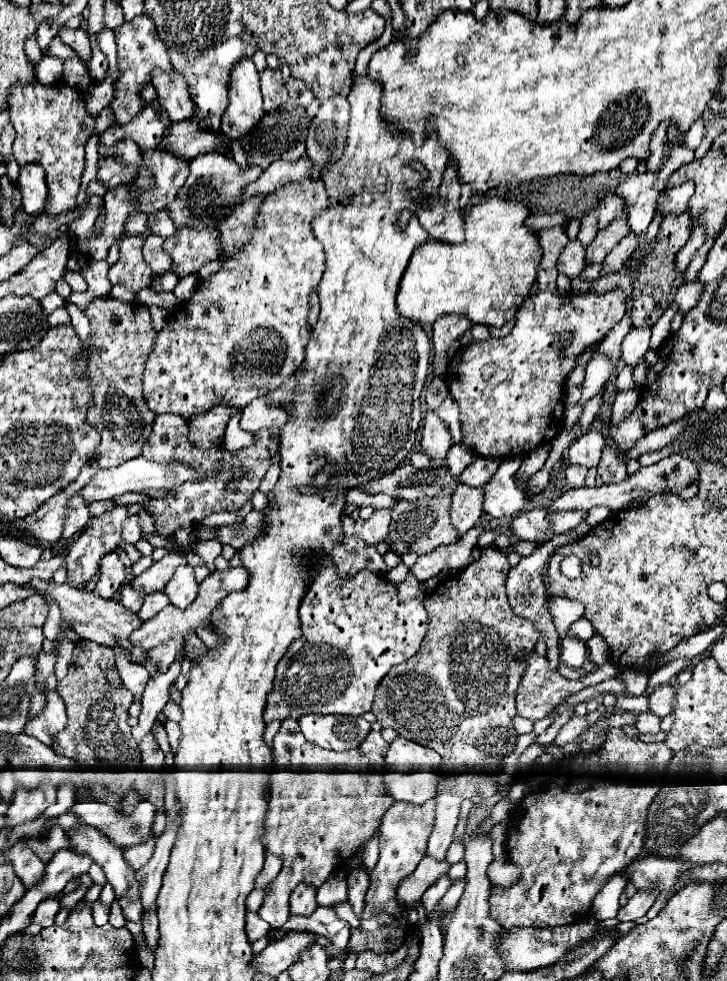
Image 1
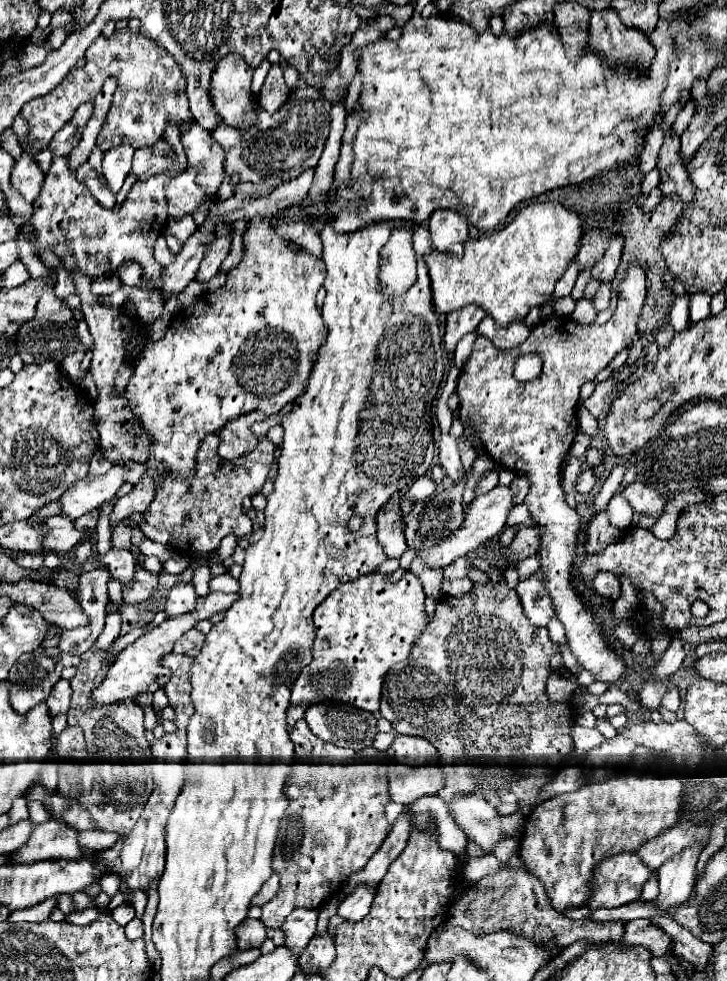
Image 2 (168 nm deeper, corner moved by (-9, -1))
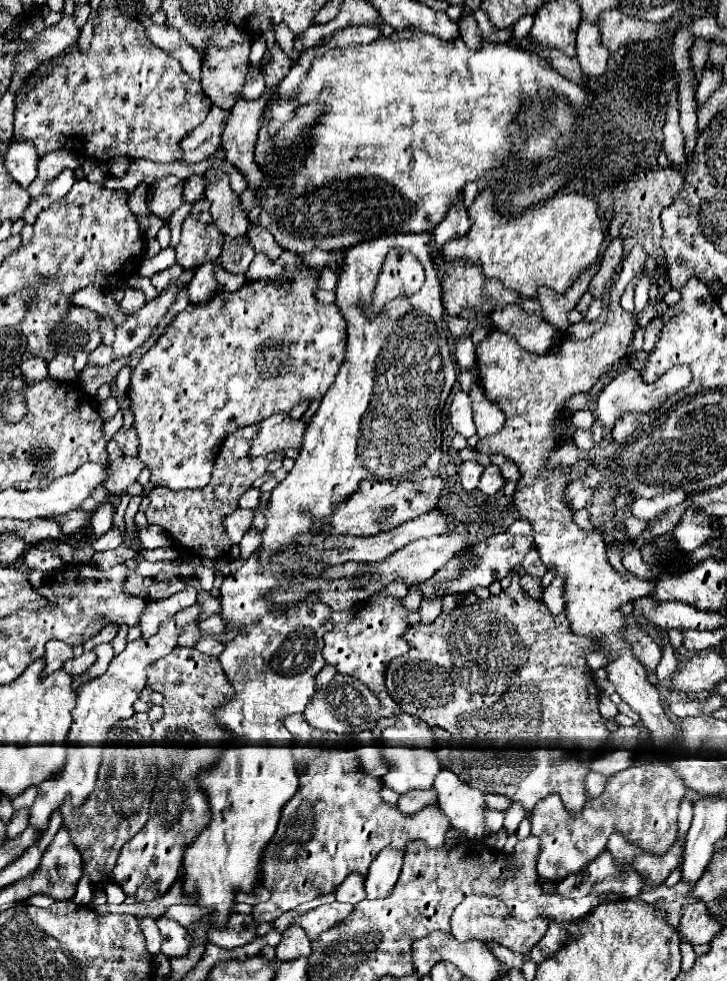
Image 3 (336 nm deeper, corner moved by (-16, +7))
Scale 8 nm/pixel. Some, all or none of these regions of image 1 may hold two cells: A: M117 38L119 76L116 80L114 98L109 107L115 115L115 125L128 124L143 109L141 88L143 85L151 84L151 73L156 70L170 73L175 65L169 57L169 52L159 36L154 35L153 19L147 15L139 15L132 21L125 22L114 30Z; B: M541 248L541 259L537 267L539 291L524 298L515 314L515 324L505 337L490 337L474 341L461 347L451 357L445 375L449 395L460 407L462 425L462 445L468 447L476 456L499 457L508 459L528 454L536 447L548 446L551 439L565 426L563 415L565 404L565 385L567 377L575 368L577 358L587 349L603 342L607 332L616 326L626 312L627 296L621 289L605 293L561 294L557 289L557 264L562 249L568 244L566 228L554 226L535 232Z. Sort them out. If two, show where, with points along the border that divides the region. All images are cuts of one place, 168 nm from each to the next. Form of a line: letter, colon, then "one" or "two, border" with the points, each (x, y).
A: one
B: one

